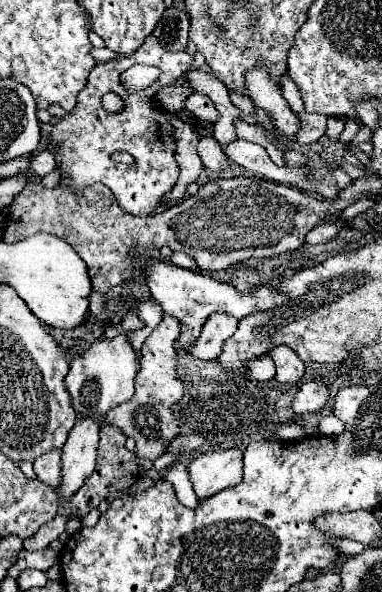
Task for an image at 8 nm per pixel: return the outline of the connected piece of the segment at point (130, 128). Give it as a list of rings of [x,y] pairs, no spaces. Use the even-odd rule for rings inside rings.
[[[153,34],[145,38],[143,46],[131,56],[121,56],[121,58],[117,56],[109,62],[97,62],[89,74],[87,86],[77,96],[75,110],[59,118],[49,134],[47,148],[53,148],[53,154],[57,158],[57,170],[61,172],[59,184],[73,188],[75,194],[79,194],[81,188],[87,188],[89,184],[95,182],[103,182],[107,188],[113,190],[119,206],[127,214],[149,216],[157,208],[161,196],[169,192],[179,178],[179,166],[175,162],[177,136],[175,136],[175,126],[171,124],[173,114],[161,108],[161,102],[157,102],[157,90],[161,90],[161,86],[171,86],[175,78],[181,78],[185,72],[189,72],[191,66],[193,66],[191,54],[165,52]],[[135,62],[159,66],[161,76],[147,90],[129,94],[121,88],[119,76]],[[107,92],[115,92],[123,98],[121,112],[111,114],[103,110],[101,96]],[[117,150],[129,152],[135,158],[135,164],[127,166],[113,162],[111,154]]]

